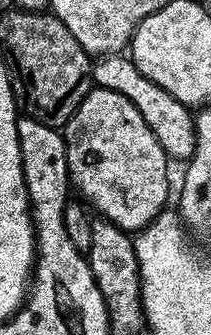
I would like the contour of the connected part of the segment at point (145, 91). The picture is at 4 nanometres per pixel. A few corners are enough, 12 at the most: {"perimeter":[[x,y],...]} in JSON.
{"perimeter":[[128,54],[102,55],[92,82],[123,93],[170,160],[195,149],[194,112],[143,77]]}

